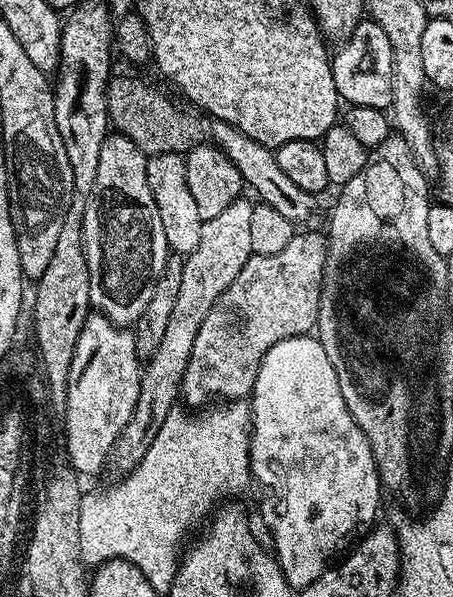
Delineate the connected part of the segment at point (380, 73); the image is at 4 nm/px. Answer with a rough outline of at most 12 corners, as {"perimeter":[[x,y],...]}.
{"perimeter":[[363,18],[333,52],[339,100],[386,111],[388,33]]}

